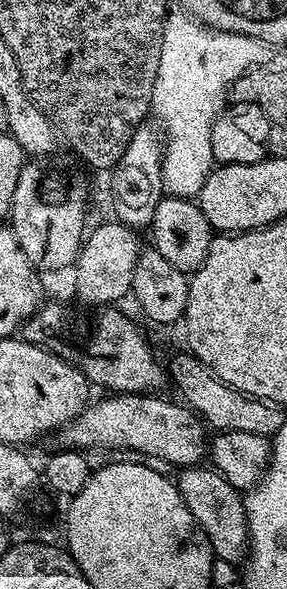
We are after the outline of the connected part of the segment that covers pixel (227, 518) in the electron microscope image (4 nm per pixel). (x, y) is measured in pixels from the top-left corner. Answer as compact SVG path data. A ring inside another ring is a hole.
M186 467L176 477L178 490L182 492L184 503L188 503L188 511L196 519L196 523L202 528L202 533L208 539L214 556L219 562L227 561L234 565L245 562L248 557L248 542L250 532L246 522L246 503L243 494L228 479L224 479L213 467Z

